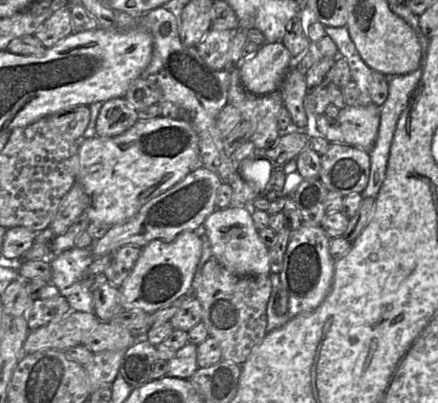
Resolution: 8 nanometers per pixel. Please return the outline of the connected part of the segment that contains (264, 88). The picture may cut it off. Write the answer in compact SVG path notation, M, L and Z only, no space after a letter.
M281 42L266 43L261 46L258 52L243 60L237 67L239 78L243 87L255 95L270 94L279 87L287 71L293 66L294 59L291 57L287 48Z

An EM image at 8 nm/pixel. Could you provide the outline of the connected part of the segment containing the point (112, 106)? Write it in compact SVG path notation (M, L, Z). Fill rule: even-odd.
M121 97L105 101L96 120L96 136L115 137L130 129L138 120L137 111Z

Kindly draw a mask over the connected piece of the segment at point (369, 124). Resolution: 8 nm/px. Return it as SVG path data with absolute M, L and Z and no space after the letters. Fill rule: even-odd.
M374 104L346 106L340 109L337 118L318 115L315 123L328 142L348 144L370 153L378 135L380 110Z

